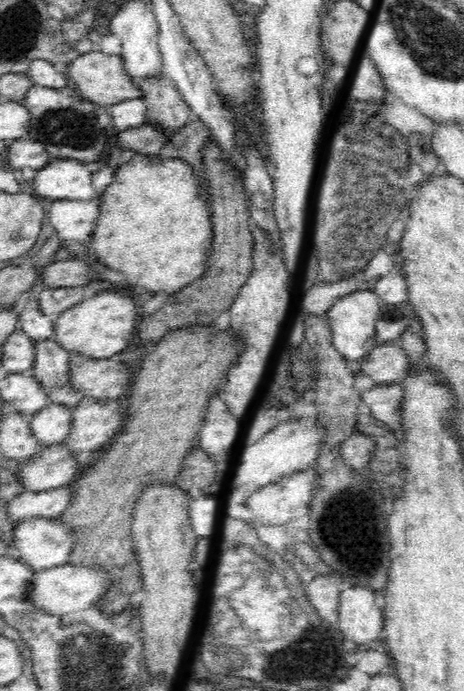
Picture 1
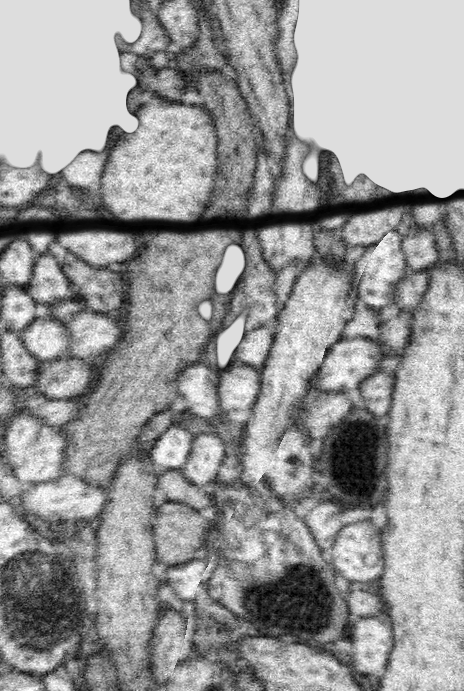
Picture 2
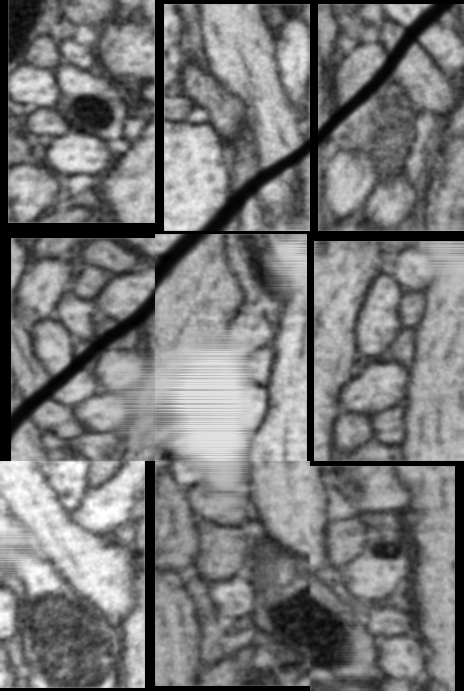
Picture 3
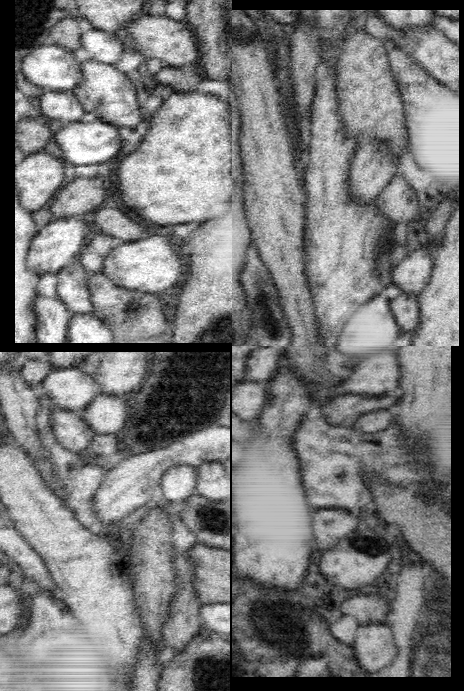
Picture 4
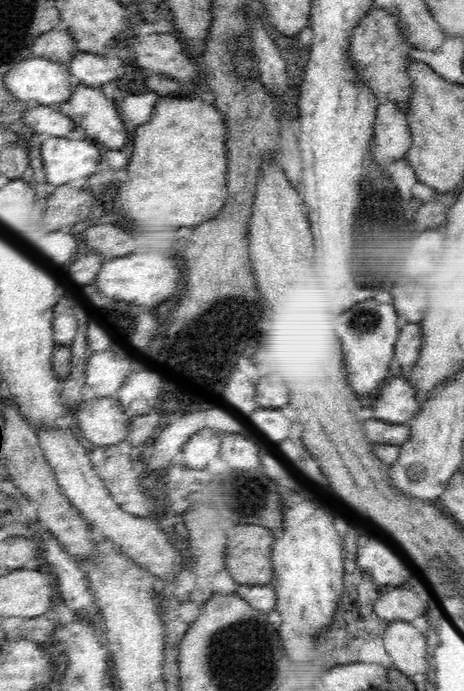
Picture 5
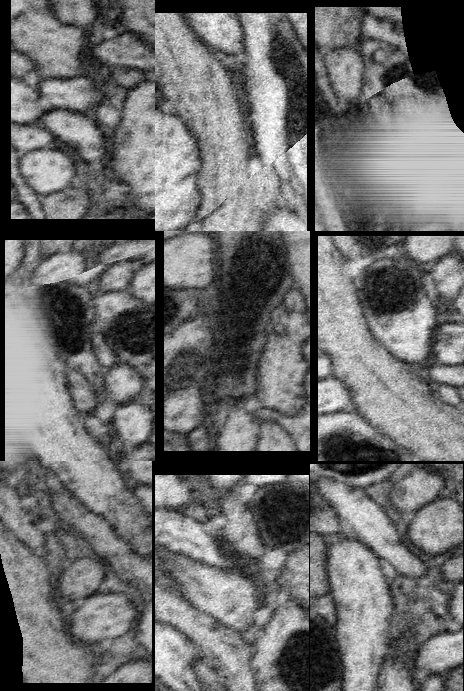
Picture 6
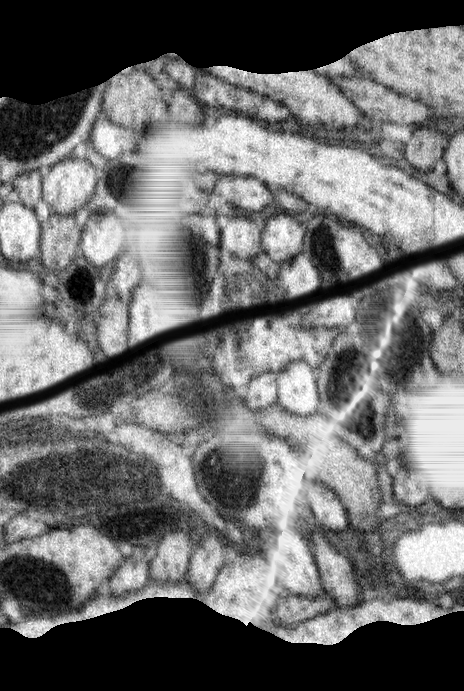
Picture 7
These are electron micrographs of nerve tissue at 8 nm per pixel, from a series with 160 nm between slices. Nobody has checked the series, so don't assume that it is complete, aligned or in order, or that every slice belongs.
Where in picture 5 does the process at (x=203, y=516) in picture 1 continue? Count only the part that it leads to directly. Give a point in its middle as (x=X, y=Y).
(x=204, y=447)

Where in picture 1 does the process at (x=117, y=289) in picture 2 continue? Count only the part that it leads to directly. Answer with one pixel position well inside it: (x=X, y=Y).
(x=103, y=381)

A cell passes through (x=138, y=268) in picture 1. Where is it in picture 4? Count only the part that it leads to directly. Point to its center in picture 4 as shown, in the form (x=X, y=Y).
(x=182, y=172)

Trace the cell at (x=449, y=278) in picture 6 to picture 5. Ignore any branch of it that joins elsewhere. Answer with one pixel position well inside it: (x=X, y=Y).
(x=409, y=342)

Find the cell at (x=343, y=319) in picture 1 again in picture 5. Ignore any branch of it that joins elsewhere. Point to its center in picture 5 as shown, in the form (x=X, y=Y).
(x=368, y=333)

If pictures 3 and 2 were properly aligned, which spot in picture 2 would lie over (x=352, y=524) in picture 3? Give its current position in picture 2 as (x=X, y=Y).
(x=350, y=497)

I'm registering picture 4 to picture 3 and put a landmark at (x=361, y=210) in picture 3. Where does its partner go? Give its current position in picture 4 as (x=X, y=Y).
(x=354, y=234)

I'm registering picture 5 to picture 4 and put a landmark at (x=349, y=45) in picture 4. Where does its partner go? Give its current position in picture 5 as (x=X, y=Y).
(x=347, y=44)

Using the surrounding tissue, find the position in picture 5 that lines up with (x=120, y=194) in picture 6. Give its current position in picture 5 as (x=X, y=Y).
(x=143, y=193)

